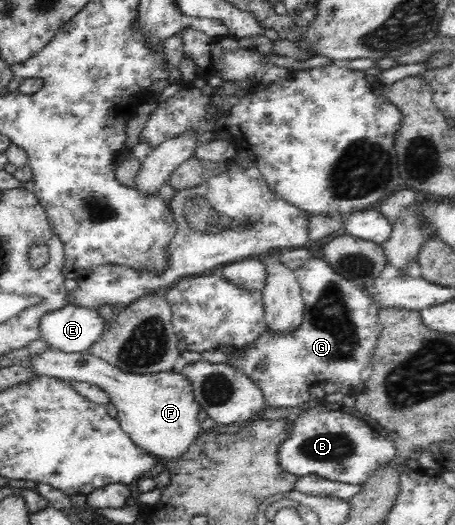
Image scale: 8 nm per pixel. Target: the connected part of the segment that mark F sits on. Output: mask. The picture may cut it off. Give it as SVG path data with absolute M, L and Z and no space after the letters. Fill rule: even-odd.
M47 350L23 365L33 365L40 376L51 376L67 382L79 380L99 386L107 392L110 403L118 409L116 417L122 430L135 444L153 453L163 463L185 452L201 434L200 417L203 411L195 399L194 384L178 371L157 372L151 376L125 373L107 365L89 350L73 354Z

